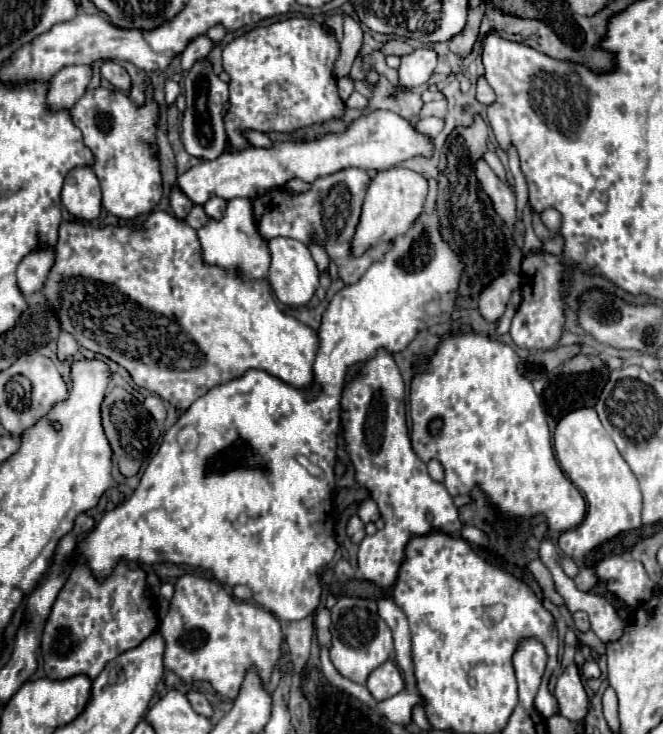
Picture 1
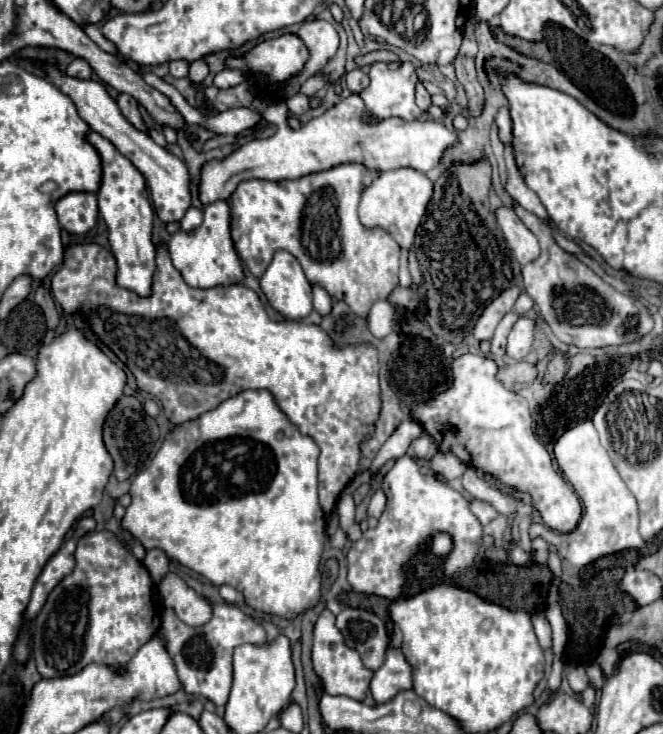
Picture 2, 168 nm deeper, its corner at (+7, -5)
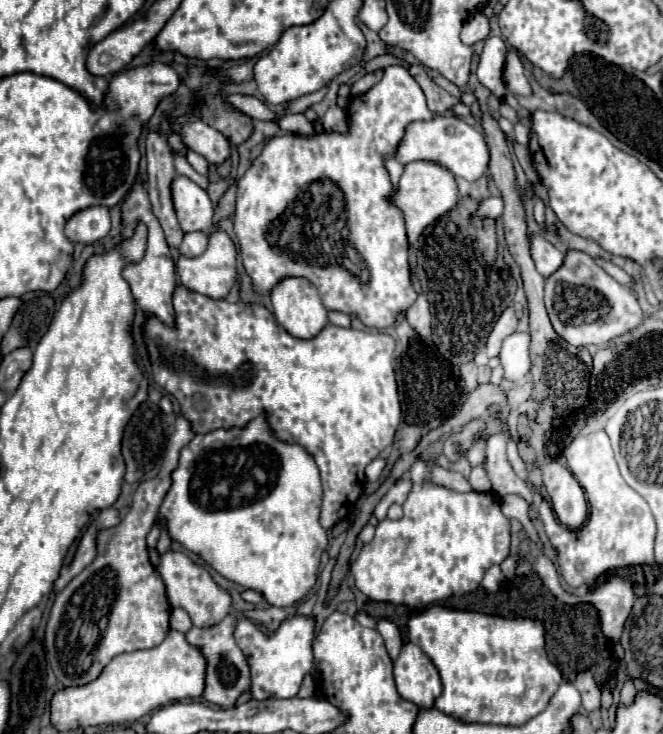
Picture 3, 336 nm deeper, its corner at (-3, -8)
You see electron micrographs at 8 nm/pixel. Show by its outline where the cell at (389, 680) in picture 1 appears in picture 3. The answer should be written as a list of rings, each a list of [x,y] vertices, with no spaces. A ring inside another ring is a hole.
[[[406,643],[394,661],[394,681],[400,695],[424,709],[434,707],[442,681],[432,659],[414,643]]]

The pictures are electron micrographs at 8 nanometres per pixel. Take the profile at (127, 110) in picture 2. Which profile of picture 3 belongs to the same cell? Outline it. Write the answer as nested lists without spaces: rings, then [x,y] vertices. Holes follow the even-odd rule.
[[[150,131],[146,135],[146,159],[148,159],[148,197],[152,205],[152,213],[162,225],[166,241],[170,247],[180,247],[182,229],[176,221],[174,205],[172,205],[172,181],[176,177],[174,157],[168,149],[168,143],[158,133]]]

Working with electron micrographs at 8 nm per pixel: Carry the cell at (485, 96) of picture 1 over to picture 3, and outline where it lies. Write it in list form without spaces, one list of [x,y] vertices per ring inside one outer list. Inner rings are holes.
[[[488,37],[484,39],[484,49],[480,53],[480,65],[478,65],[478,81],[486,85],[500,101],[504,99],[506,87],[502,81],[502,69],[506,61],[506,43],[502,37]]]

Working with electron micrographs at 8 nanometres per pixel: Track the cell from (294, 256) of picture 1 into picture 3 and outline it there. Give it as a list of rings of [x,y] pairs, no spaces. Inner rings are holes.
[[[300,277],[280,281],[272,291],[272,305],[278,325],[292,337],[312,339],[328,325],[328,311],[312,283]]]

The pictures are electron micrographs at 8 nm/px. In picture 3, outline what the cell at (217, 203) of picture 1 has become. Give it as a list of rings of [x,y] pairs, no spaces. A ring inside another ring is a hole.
[[[200,231],[186,233],[184,241],[180,245],[180,253],[184,257],[198,257],[204,253],[206,245],[208,245],[208,233],[200,233]]]

